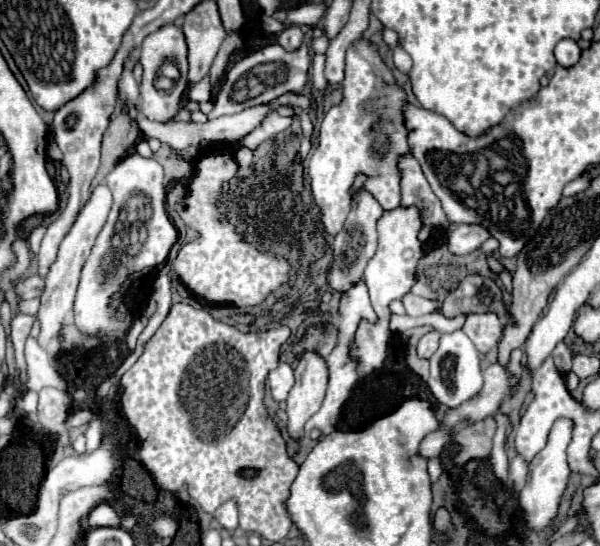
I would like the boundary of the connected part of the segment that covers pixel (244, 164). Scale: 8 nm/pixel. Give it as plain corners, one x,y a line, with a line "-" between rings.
240,147
234,151
234,161
238,163
240,169
248,169
252,165
252,151
246,147

